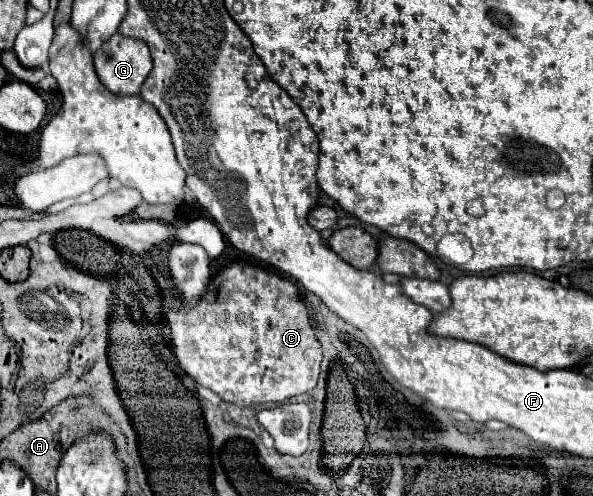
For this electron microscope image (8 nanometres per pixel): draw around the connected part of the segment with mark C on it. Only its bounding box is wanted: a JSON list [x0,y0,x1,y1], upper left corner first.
[165,262,321,408]

